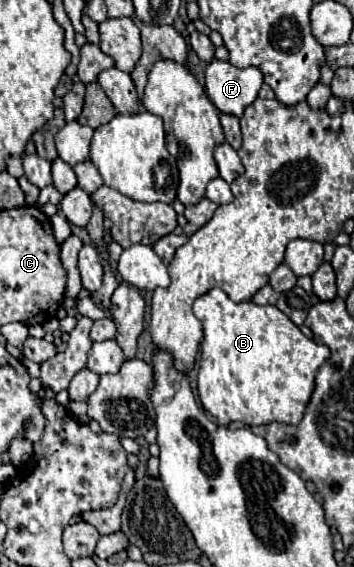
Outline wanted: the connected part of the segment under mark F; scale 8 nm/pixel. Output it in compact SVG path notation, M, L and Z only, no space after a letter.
M212 60L206 68L206 94L226 114L240 118L244 108L258 98L262 72L256 66L236 68L224 60Z

